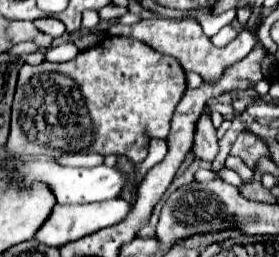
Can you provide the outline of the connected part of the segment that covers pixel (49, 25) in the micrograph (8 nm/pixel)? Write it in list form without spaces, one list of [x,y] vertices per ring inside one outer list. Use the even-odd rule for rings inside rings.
[[[43,17],[43,19],[37,19],[33,21],[35,27],[51,37],[61,37],[65,33],[65,25],[59,21],[59,19],[53,19],[53,17]]]

